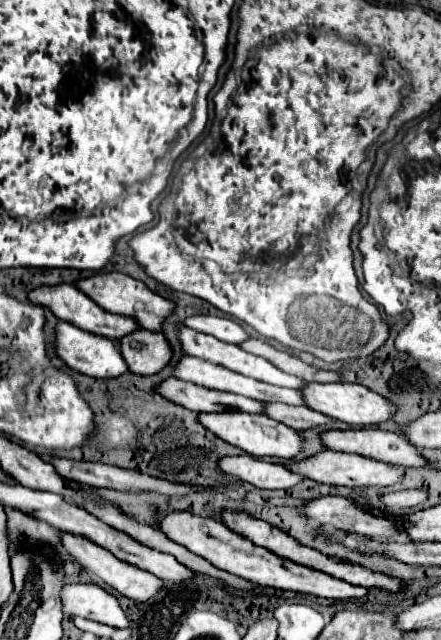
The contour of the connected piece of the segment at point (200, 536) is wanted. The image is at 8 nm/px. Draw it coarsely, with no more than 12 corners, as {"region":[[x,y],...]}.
{"region":[[159,513],[171,541],[257,585],[337,601],[367,589],[287,563],[213,517]]}

